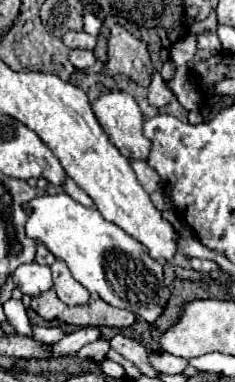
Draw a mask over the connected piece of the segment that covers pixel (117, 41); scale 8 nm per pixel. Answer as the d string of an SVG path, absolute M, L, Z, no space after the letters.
M114 24L108 38L108 62L102 72L122 74L140 86L148 86L154 72L148 44L130 34L124 26Z

